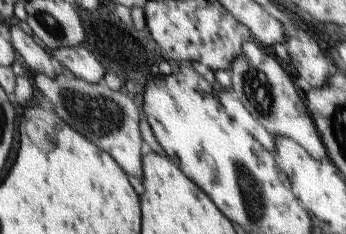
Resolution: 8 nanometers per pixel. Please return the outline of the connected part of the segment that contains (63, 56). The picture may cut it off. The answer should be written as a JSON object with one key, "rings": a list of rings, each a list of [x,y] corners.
{"rings":[[[82,46],[59,47],[55,50],[44,47],[44,49],[57,66],[66,67],[68,72],[84,81],[100,83],[106,74],[104,67],[98,63],[94,55]]]}

